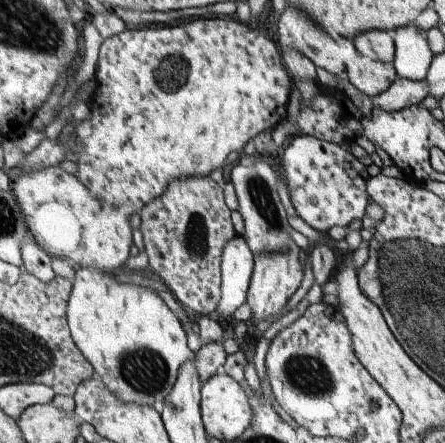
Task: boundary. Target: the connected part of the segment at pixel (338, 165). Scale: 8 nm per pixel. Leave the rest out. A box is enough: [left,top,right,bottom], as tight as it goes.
[282,136,370,235]

